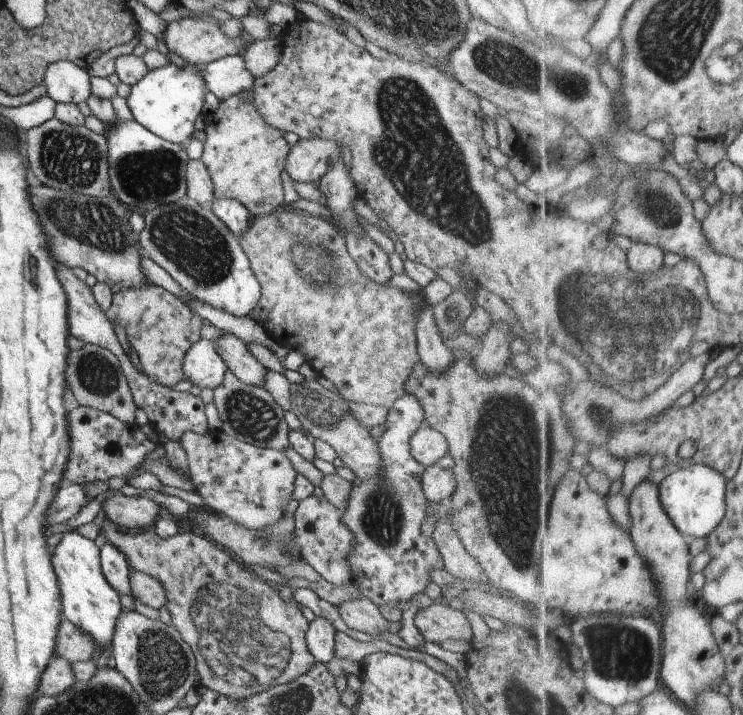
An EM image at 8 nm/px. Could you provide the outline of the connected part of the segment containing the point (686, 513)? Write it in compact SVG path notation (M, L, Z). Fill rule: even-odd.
M701 463L680 467L659 484L660 499L667 514L685 537L707 539L726 517L727 483L726 476L715 467Z

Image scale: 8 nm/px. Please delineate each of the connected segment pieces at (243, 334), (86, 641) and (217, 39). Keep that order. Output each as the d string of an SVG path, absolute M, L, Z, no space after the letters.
M187 299L184 302L187 308L198 316L203 323L215 326L224 330L225 333L235 335L239 340L242 340L246 345L249 343L257 343L266 346L279 362L283 364L285 355L289 352L289 347L275 342L267 333L266 330L255 322L249 315L246 317L236 317L222 310L213 308L209 303L204 303L202 300Z
M61 617L55 640L55 656L65 659L69 665L77 661L95 661L99 655L98 646L94 640L81 629Z
M189 18L166 22L161 38L169 53L177 55L191 66L204 66L224 56L243 54L249 46L242 42L240 36L231 37L233 40L230 40L213 23Z

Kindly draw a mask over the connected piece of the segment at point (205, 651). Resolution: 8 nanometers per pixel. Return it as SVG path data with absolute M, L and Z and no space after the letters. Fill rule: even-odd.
M107 518L102 521L98 532L107 543L122 552L131 571L145 573L161 583L166 594L164 606L172 625L192 648L200 688L232 699L244 699L275 683L295 680L314 663L306 647L304 636L308 623L299 610L301 605L293 598L290 602L283 602L274 584L259 580L241 564L231 560L223 547L193 530L161 538L155 534L153 527L137 531L121 530Z

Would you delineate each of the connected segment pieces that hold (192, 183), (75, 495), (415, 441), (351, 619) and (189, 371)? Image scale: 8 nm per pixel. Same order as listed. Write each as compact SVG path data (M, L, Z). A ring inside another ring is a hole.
M188 159L185 171L186 195L200 205L209 207L212 198L212 182L201 159Z
M69 483L69 486L57 490L57 494L53 496L53 500L47 508L47 524L45 526L66 522L67 519L76 516L80 506L88 502L83 494L82 486Z
M419 427L409 441L411 456L423 466L435 465L448 451L445 437L429 427Z
M365 597L348 599L336 606L339 616L351 630L366 632L367 634L383 634L387 631L386 621L374 605Z
M200 338L187 350L182 360L182 373L197 388L213 390L223 380L226 366L219 358L213 340Z

